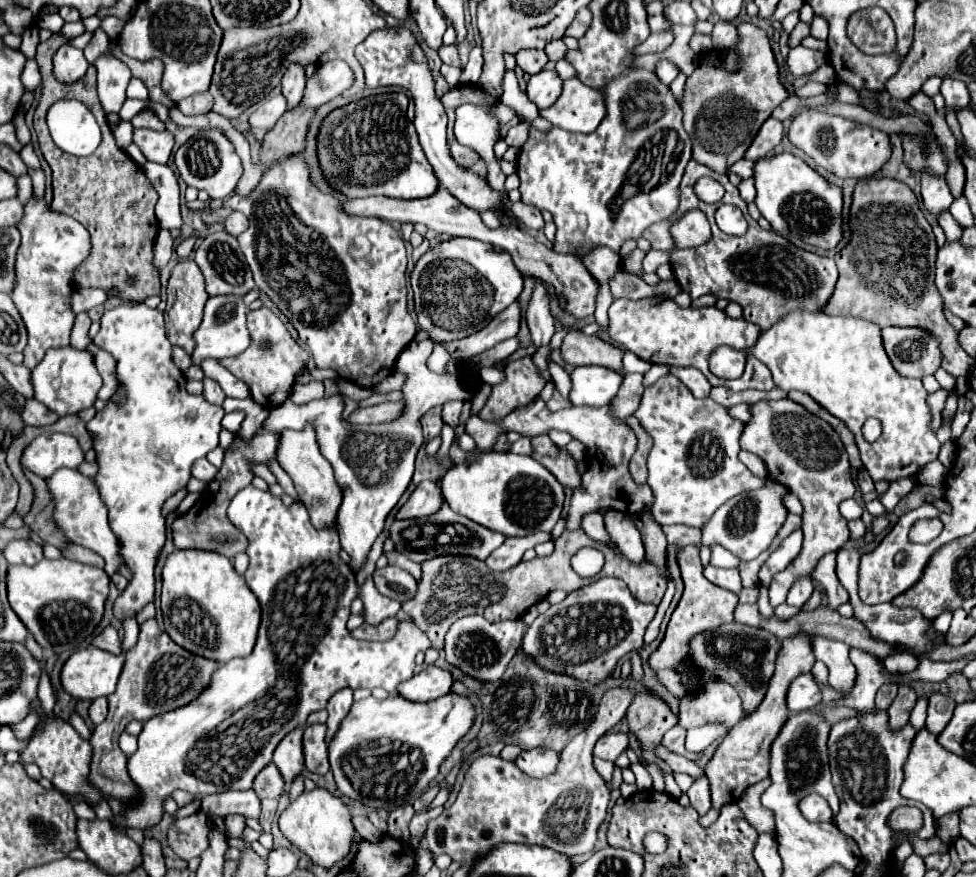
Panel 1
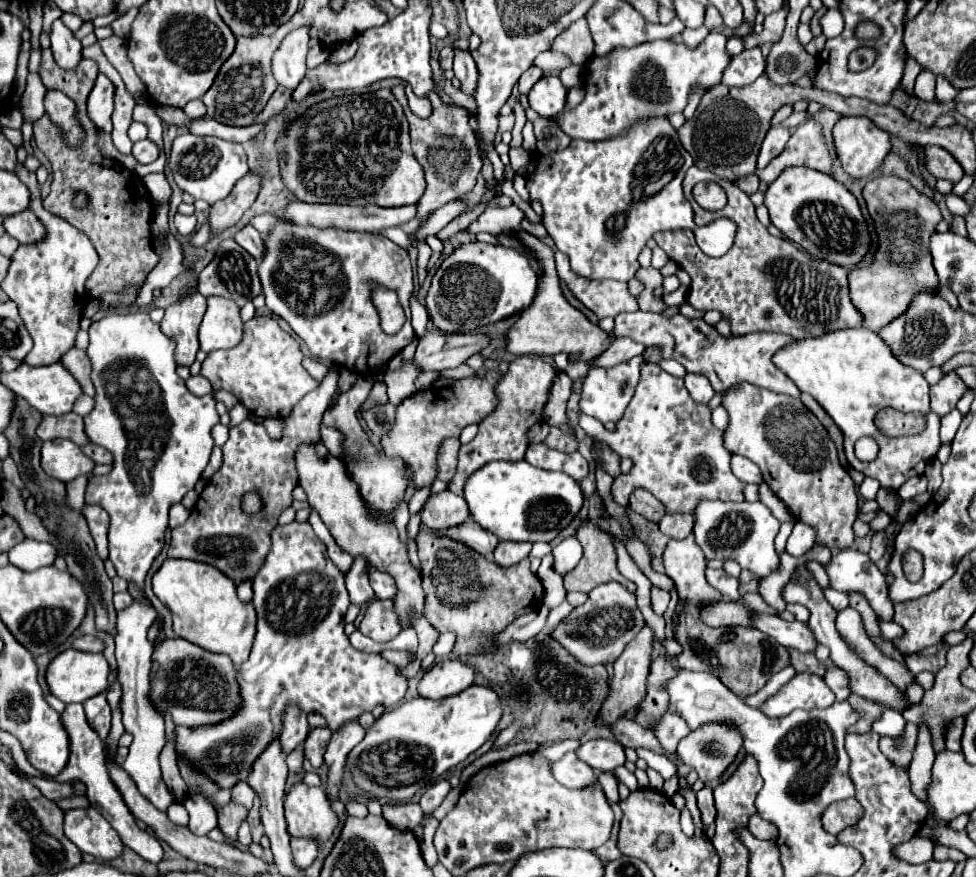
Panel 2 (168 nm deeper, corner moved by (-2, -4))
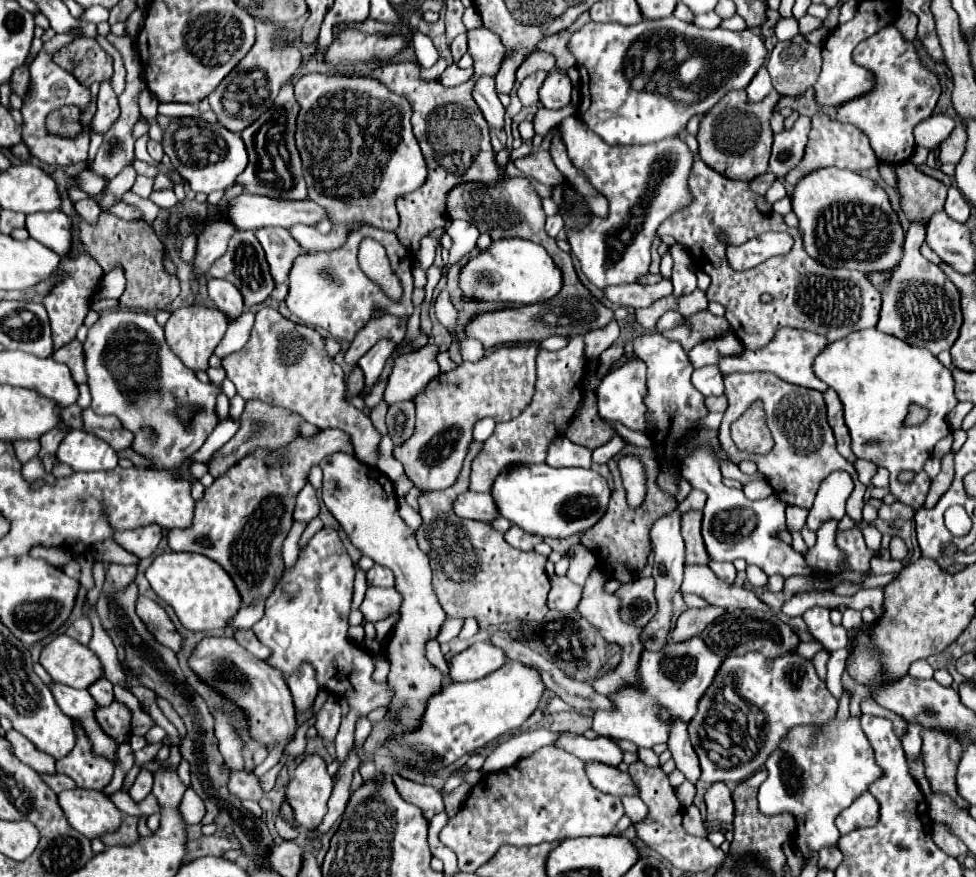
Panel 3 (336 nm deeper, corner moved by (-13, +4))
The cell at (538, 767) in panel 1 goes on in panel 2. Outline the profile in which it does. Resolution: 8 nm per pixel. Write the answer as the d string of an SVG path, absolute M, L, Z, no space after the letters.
M574 751L564 753L562 759L550 763L550 773L564 787L586 787L596 785L596 773L584 761L578 759Z

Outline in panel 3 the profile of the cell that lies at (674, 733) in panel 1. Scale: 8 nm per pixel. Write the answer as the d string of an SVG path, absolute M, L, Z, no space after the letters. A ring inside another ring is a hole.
M759 651L725 657L715 681L699 699L695 719L689 723L689 737L701 763L701 779L705 783L739 783L751 777L763 769L767 757L779 749L791 727L821 727L835 717L835 711L837 699L817 677L811 659L805 661L805 657L797 655L797 651L789 651L773 661L767 661L767 657ZM727 675L731 675L735 691L747 701L747 705L727 703L725 699L721 703L721 679Z

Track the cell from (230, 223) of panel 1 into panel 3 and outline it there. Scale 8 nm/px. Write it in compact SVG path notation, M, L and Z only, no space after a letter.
M265 227L259 229L255 235L265 249L269 271L275 285L285 283L293 267L293 261L301 255L301 245L291 237L289 229L285 227Z

